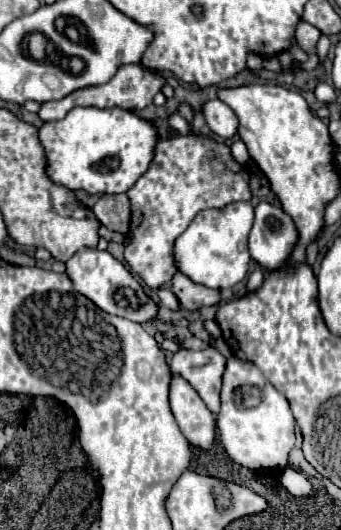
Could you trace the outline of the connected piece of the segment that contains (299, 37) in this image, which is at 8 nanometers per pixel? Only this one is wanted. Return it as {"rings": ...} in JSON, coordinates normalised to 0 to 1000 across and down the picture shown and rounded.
{"rings":[[[877,42],[871,45],[871,53],[865,53],[865,79],[889,91],[889,94],[900,94],[912,106],[906,106],[906,117],[924,125],[924,117],[930,117],[930,106],[924,106],[924,79],[930,79],[930,72],[941,68],[941,60],[924,53],[924,49],[906,49],[900,42]]]}

